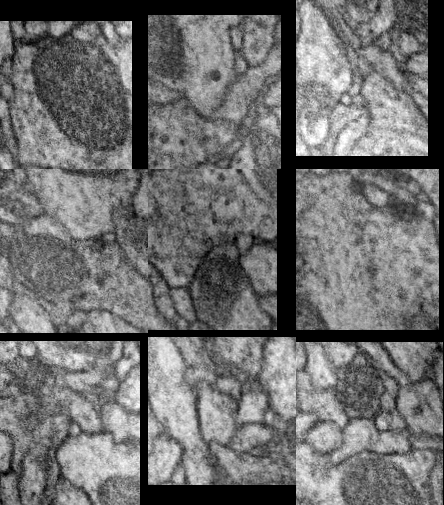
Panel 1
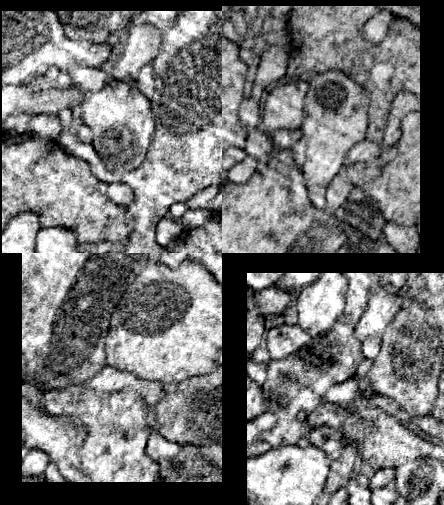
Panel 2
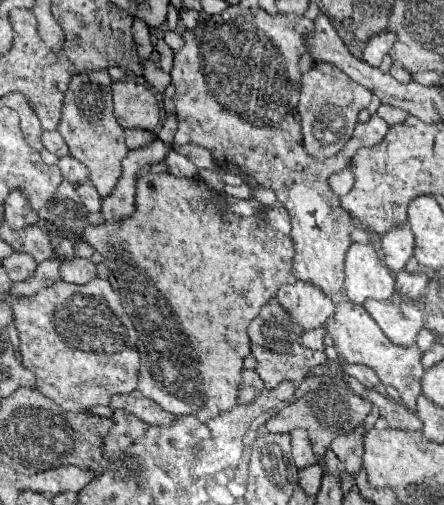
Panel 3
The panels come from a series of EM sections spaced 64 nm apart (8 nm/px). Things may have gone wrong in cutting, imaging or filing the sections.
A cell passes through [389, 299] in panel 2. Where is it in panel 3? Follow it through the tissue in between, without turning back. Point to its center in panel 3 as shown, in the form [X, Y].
[304, 302]

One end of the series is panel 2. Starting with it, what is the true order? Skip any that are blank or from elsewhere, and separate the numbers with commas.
2, 3, 1

